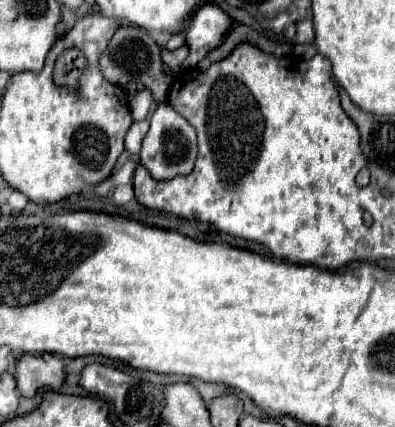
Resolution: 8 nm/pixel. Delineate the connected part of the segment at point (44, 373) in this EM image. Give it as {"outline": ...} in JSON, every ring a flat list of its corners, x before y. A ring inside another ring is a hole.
{"outline":[[22,355,16,367,18,391,24,397,36,397,44,389,58,389,66,379,66,361,58,355]]}

